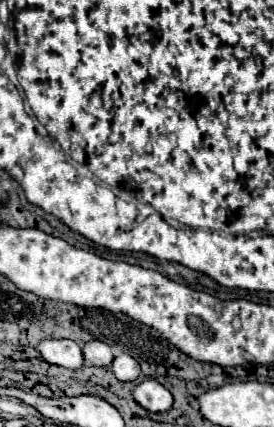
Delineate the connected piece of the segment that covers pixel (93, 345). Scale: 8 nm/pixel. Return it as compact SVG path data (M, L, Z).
M100 340L86 342L82 346L82 354L84 354L84 362L92 364L92 366L110 366L110 362L114 358L110 346L100 342Z

